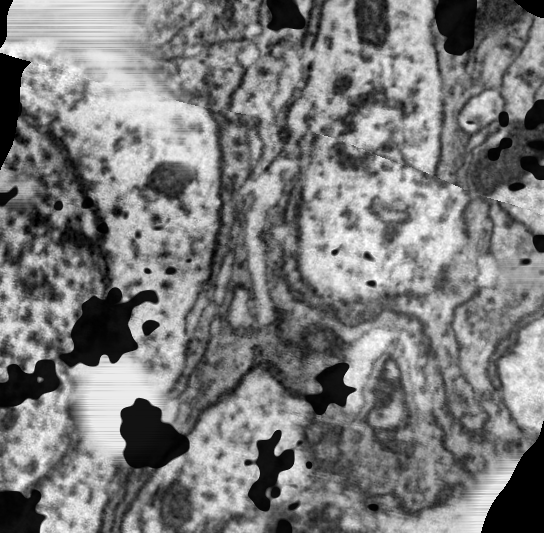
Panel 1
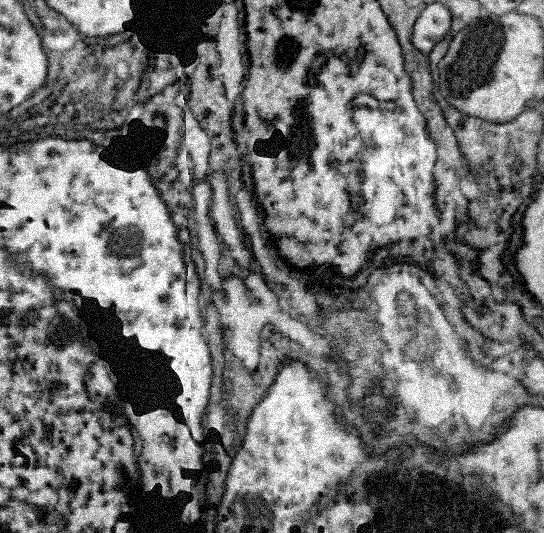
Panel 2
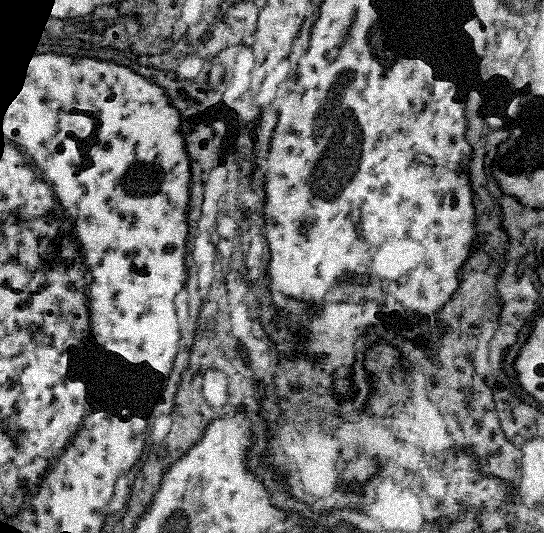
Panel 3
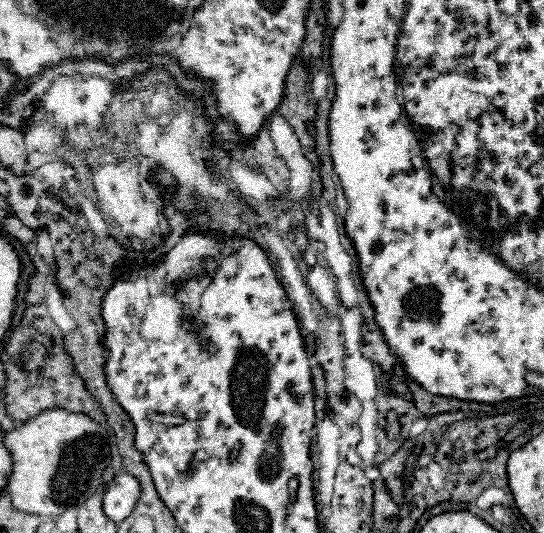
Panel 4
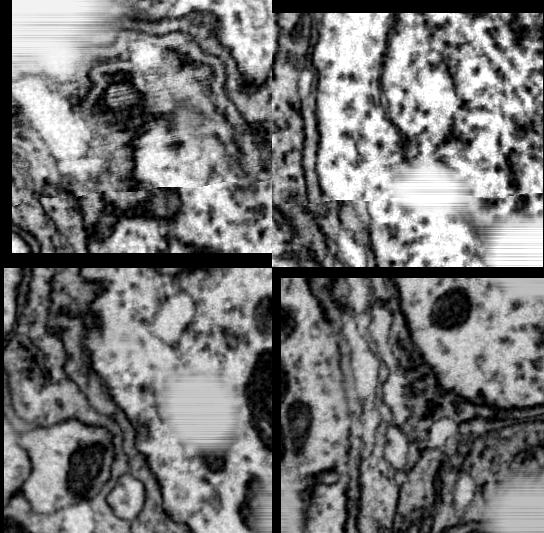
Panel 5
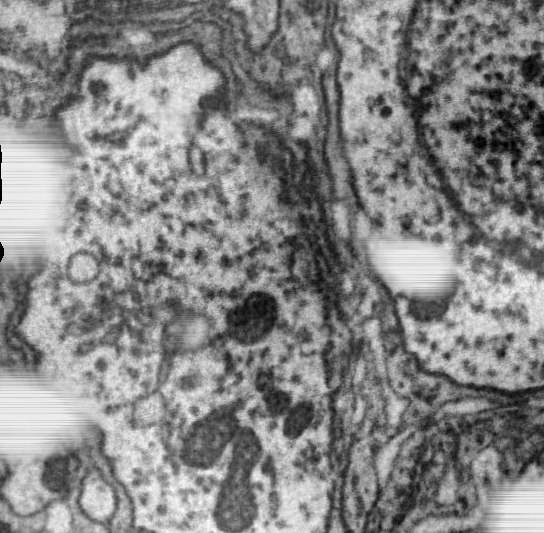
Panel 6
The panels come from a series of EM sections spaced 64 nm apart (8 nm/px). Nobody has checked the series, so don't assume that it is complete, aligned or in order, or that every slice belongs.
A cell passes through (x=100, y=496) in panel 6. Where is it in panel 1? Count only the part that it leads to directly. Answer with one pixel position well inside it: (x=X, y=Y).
(x=480, y=109)

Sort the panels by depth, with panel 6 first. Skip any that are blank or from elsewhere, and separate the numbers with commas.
6, 5, 3, 4, 2, 1

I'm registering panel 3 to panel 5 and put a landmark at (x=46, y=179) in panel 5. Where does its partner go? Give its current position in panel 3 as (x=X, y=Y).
(x=454, y=416)

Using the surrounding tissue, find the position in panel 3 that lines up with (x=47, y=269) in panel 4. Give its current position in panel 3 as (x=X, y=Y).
(x=483, y=344)

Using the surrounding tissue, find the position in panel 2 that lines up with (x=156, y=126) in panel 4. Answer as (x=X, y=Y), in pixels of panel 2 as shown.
(x=382, y=395)

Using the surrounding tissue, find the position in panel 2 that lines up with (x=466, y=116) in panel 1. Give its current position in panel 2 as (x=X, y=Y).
(x=414, y=37)

